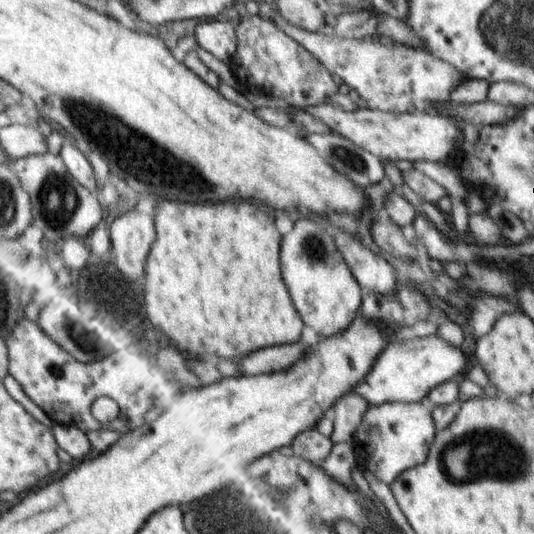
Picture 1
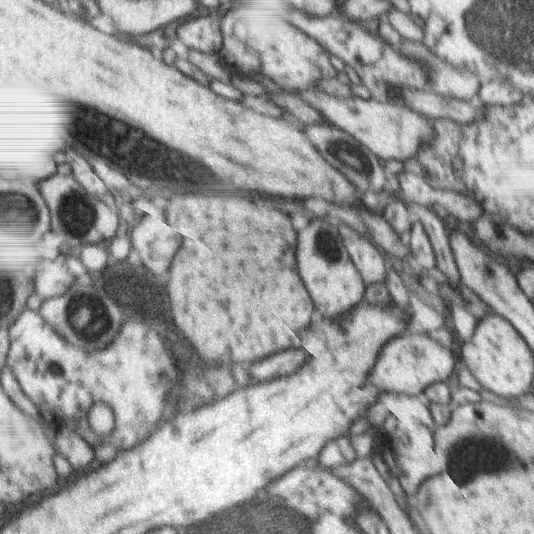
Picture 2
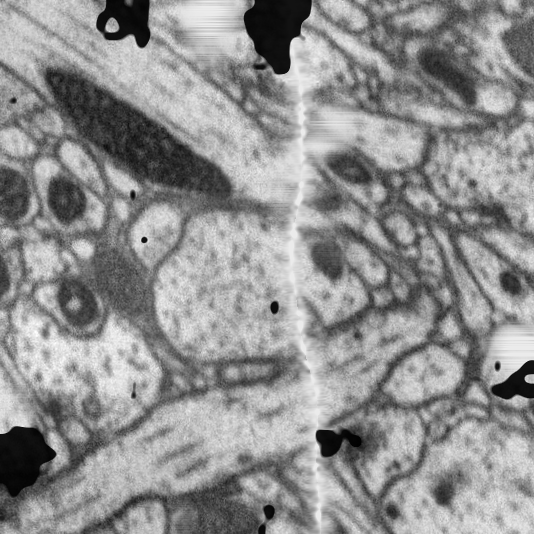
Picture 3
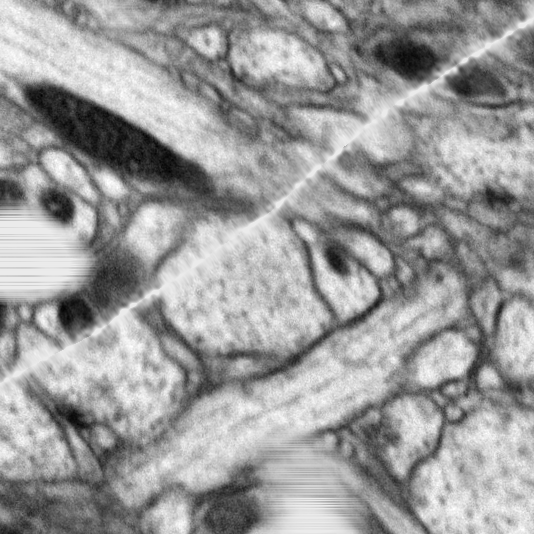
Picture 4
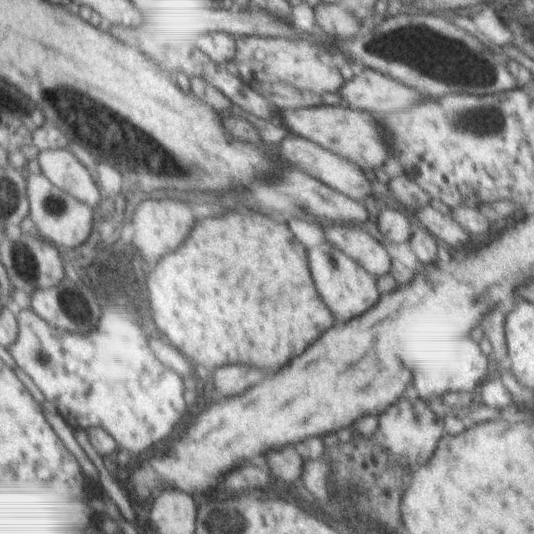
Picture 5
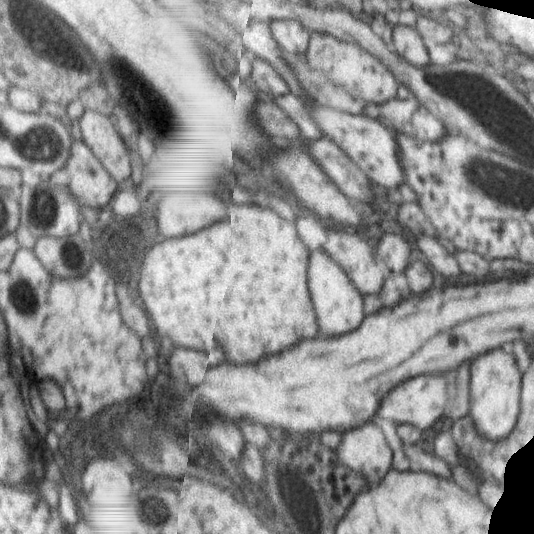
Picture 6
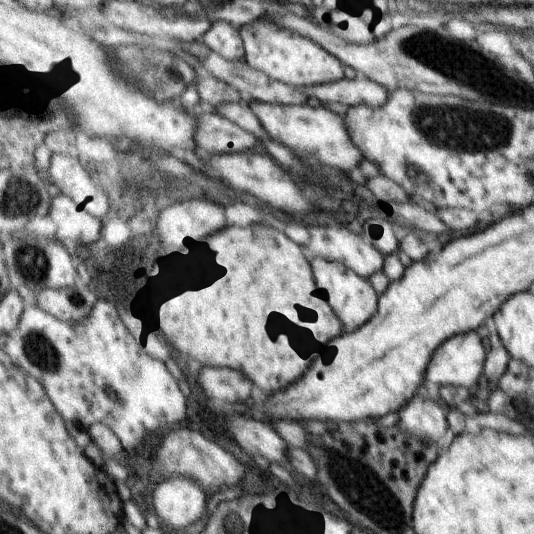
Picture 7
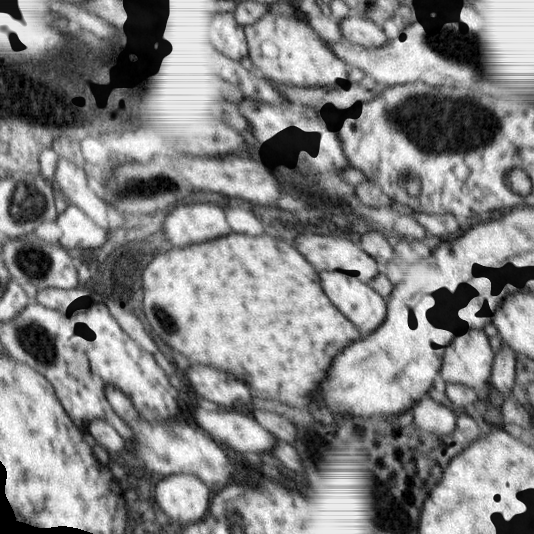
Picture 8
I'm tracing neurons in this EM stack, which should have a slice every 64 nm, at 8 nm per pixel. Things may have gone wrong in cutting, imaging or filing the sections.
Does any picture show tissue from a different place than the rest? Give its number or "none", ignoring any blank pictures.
none

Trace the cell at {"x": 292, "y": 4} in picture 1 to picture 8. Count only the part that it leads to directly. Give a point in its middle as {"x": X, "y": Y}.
{"x": 363, "y": 32}

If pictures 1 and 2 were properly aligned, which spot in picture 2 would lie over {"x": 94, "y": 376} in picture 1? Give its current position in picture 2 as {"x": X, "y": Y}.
{"x": 95, "y": 373}

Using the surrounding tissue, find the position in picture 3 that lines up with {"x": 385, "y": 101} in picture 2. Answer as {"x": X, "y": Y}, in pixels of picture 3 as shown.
{"x": 405, "y": 116}

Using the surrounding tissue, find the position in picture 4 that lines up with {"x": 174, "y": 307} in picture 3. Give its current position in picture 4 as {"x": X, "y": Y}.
{"x": 184, "y": 300}

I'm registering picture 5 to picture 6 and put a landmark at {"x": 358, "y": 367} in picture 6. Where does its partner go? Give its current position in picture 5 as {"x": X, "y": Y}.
{"x": 388, "y": 344}

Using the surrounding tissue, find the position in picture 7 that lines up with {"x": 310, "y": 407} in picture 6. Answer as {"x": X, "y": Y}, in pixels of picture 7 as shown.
{"x": 351, "y": 398}

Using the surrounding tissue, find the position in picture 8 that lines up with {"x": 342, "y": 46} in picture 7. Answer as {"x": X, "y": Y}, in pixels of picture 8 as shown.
{"x": 346, "y": 48}

